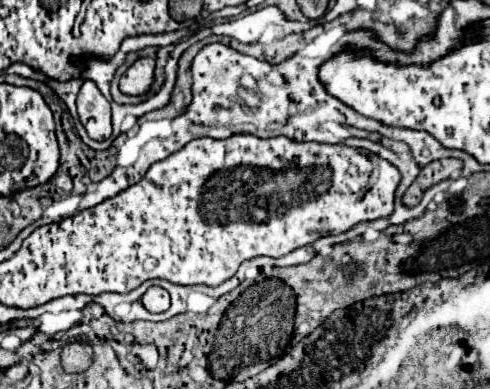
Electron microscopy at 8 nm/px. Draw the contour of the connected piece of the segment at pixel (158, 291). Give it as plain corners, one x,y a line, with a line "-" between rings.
153,286
147,290
141,302
145,304
145,308
149,308
149,312
165,312
169,308
169,294
163,288

